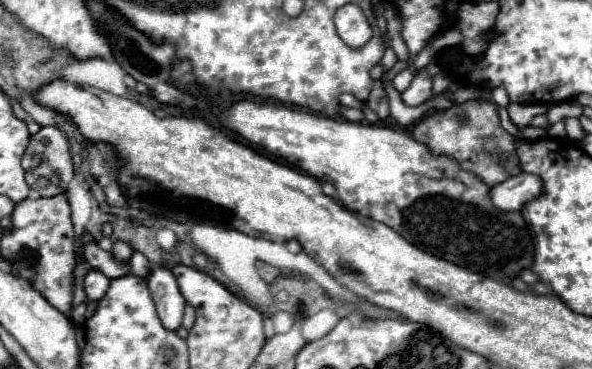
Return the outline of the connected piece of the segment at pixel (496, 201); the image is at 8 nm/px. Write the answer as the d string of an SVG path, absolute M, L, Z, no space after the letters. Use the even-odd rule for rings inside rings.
M518 174L510 176L500 184L494 184L490 188L490 200L492 206L500 212L514 212L520 210L528 200L536 198L540 194L540 180L536 176Z

